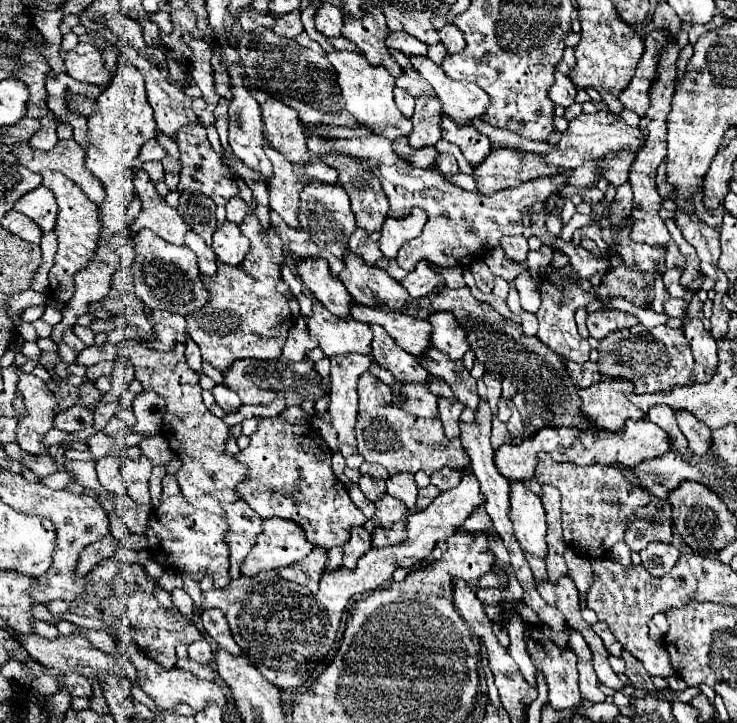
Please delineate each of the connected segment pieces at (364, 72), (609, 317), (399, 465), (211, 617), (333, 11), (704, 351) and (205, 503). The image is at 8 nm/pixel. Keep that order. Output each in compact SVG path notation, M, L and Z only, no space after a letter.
M333 50L325 58L335 68L337 84L339 84L341 94L345 98L347 110L355 116L357 122L361 122L371 132L385 136L389 140L411 134L411 120L407 120L395 106L395 100L393 100L395 78L387 70L371 66L359 52L351 52L351 50Z
M597 310L587 314L587 328L595 340L603 340L609 332L635 326L635 324L639 324L637 316L619 310Z
M365 372L359 380L359 414L357 414L357 452L367 462L377 462L393 474L415 474L423 470L425 474L433 474L441 468L465 470L469 466L469 456L465 454L459 438L447 438L439 418L415 418L405 410L397 410L391 404L389 386L379 378Z
M217 608L203 610L203 612L201 612L201 620L203 620L205 632L209 634L209 638L211 638L217 646L225 648L229 654L241 654L239 646L235 644L231 632L229 632L229 624L227 624L227 620L225 620L225 614L223 614L221 610L217 610Z
M321 4L321 8L315 12L315 30L321 32L327 38L337 38L341 36L341 26L343 26L343 14L337 6L333 4Z
M689 318L683 328L687 340L691 342L693 356L695 356L695 382L709 382L709 376L705 374L707 366L717 366L717 344L711 338L711 334L703 328L703 322L697 318Z
M125 340L119 346L119 358L129 358L135 366L135 378L141 382L145 390L157 392L165 400L165 416L161 434L167 438L175 456L183 462L181 470L177 472L177 482L181 486L183 496L189 504L197 506L199 510L225 514L221 504L237 502L239 496L235 494L235 486L245 478L247 466L235 460L233 456L225 456L225 442L229 436L227 424L213 416L203 400L201 400L201 386L199 374L189 370L185 362L185 346L175 344L169 352L157 352L153 348L145 348L139 340Z

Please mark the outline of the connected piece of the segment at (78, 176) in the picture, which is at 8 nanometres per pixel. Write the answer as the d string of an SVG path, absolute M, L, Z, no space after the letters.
M59 140L51 150L31 148L29 142L13 144L11 150L17 154L19 162L33 172L57 170L73 180L95 204L101 204L105 194L101 182L85 166L85 150L75 140Z

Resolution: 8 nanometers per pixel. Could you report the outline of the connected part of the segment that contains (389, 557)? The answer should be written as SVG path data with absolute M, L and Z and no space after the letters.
M469 470L467 474L461 476L459 486L441 492L425 510L407 516L407 540L405 542L387 546L387 548L371 548L365 556L359 558L355 570L347 570L345 566L333 568L333 618L341 618L341 610L345 610L347 602L355 594L377 590L391 580L397 568L413 568L415 564L425 560L431 554L433 546L439 540L447 540L449 536L453 536L461 528L463 520L481 504L485 504L485 496L479 490L477 478L473 478L473 472Z

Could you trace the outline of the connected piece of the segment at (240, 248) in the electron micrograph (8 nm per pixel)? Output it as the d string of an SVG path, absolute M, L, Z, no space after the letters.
M225 222L213 234L213 250L223 264L237 266L249 252L249 240L245 240L235 222Z

